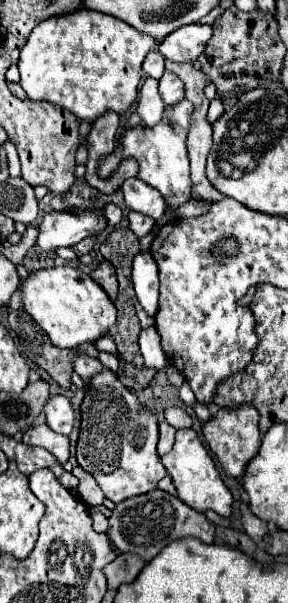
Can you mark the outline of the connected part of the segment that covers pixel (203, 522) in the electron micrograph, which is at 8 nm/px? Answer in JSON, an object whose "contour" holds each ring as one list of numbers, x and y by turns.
{"contour":[[153,489,145,495,125,499,115,505,113,515,109,517,109,529,107,537,111,543,123,551,123,553,135,553,145,561,151,561,165,545,185,539,185,537,197,537,203,543,213,543,215,525,203,515,181,503,179,497,169,495,161,489]]}

